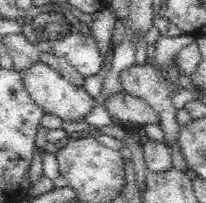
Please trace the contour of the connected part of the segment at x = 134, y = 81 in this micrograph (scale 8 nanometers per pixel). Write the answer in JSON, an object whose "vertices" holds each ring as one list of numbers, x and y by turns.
{"vertices":[[146,63,134,64,120,72,120,83,123,91,146,100,146,103,156,111,159,117,159,126,164,133,164,141,167,146,177,141,179,127,176,119,177,110,172,103,172,96,168,91,168,85,160,79,159,72,154,66]]}

